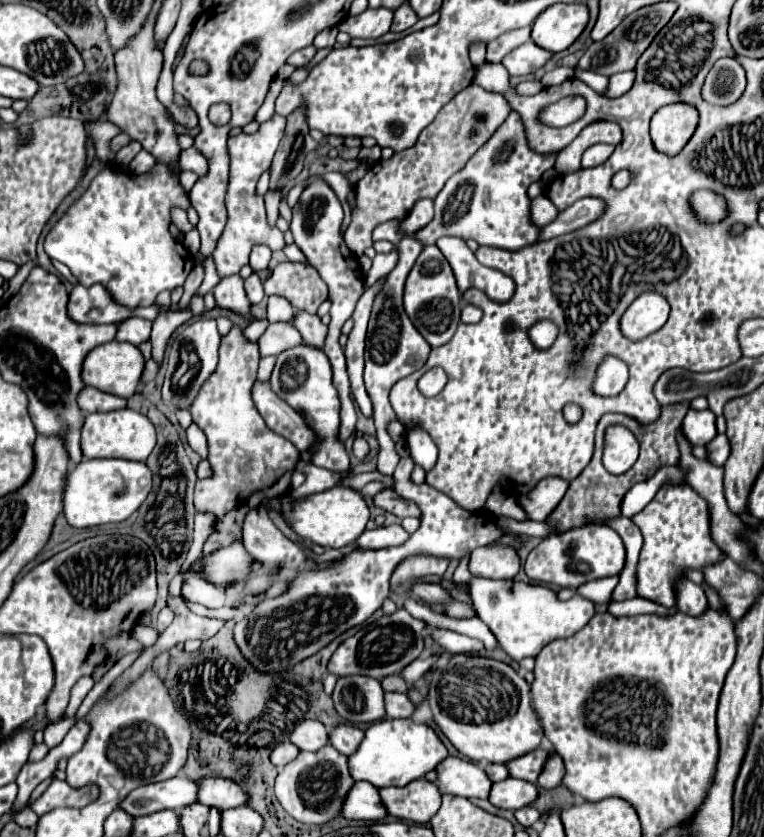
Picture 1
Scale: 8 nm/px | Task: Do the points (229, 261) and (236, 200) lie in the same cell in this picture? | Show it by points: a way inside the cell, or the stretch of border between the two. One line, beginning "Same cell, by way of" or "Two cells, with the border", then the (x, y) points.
Same cell, by way of (231, 211)

